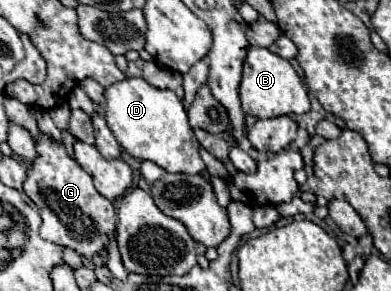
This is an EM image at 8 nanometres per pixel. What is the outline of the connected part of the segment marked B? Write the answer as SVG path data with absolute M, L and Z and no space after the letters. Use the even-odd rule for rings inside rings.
M251 47L245 61L243 61L243 77L239 83L239 97L241 107L247 115L253 115L257 119L269 119L269 117L281 117L291 113L307 113L311 109L307 89L297 75L297 71L291 67L291 63L277 53L271 53L265 47Z

